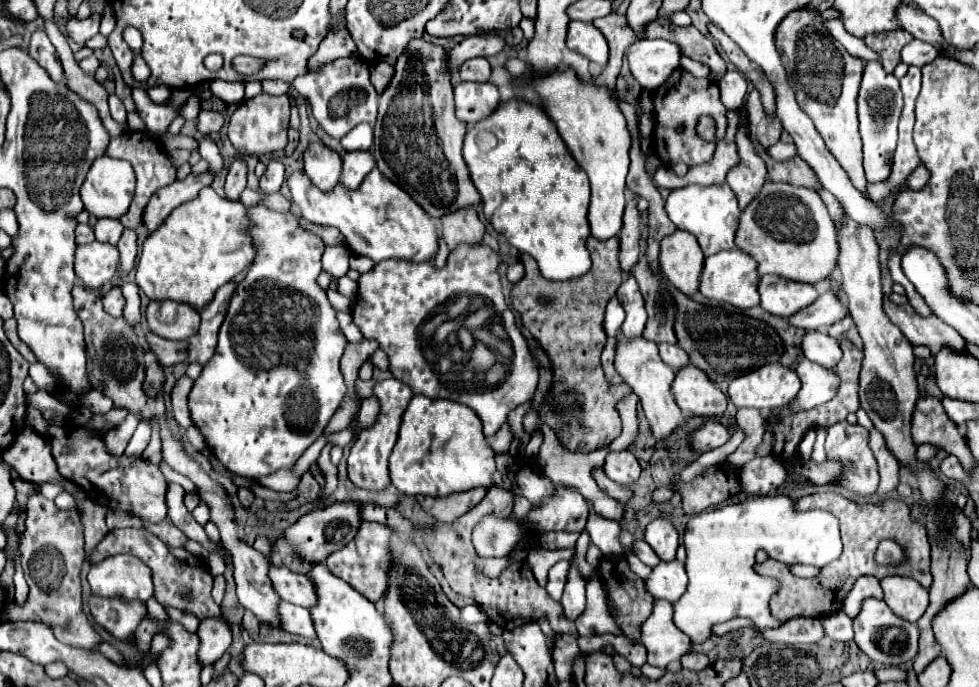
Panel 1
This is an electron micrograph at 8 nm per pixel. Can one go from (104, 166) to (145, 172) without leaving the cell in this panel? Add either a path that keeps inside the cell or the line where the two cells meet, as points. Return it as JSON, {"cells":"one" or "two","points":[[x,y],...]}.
{"cells":"two","points":[[105,154],[108,157],[129,161],[136,174],[137,183],[132,204],[128,211],[119,219]]}

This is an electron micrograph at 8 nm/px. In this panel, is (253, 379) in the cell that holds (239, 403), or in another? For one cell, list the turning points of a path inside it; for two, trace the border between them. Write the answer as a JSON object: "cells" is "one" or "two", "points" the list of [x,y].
{"cells":"one","points":[[242,387]]}

